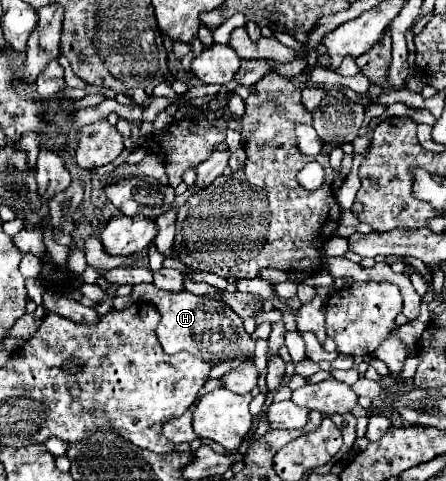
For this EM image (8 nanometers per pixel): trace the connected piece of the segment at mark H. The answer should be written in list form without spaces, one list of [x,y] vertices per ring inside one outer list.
[[[138,284],[132,290],[132,298],[134,300],[144,300],[144,302],[156,302],[158,312],[162,314],[162,322],[156,330],[158,340],[162,344],[162,348],[168,354],[176,354],[176,352],[190,352],[206,362],[222,364],[222,362],[230,362],[230,360],[246,360],[254,356],[254,342],[250,338],[250,334],[244,330],[242,326],[242,318],[230,310],[228,306],[208,300],[204,296],[196,296],[190,292],[164,292],[158,290],[154,284]]]

